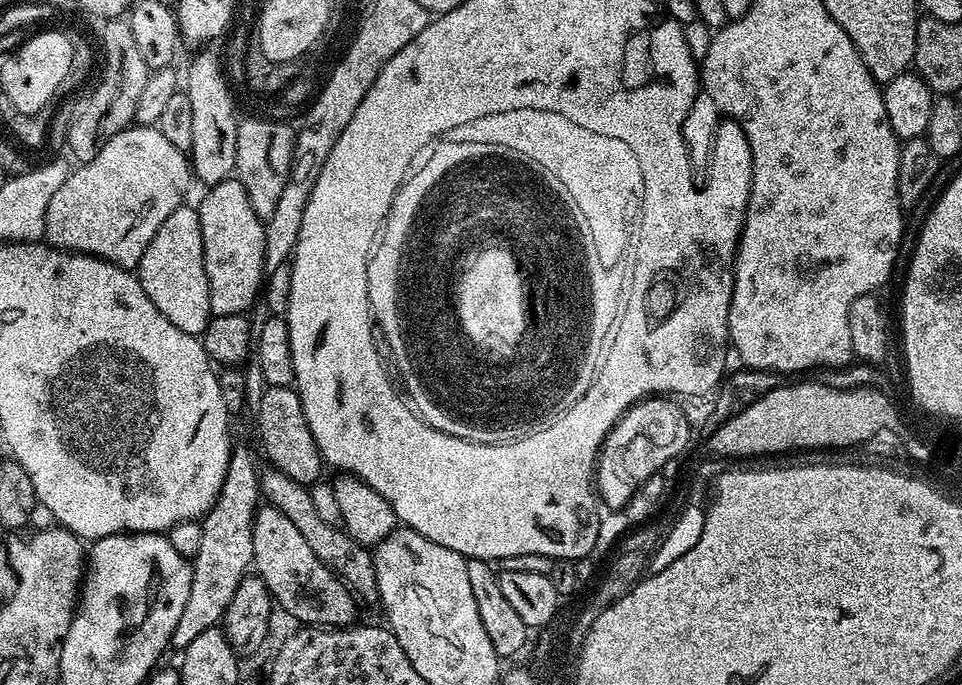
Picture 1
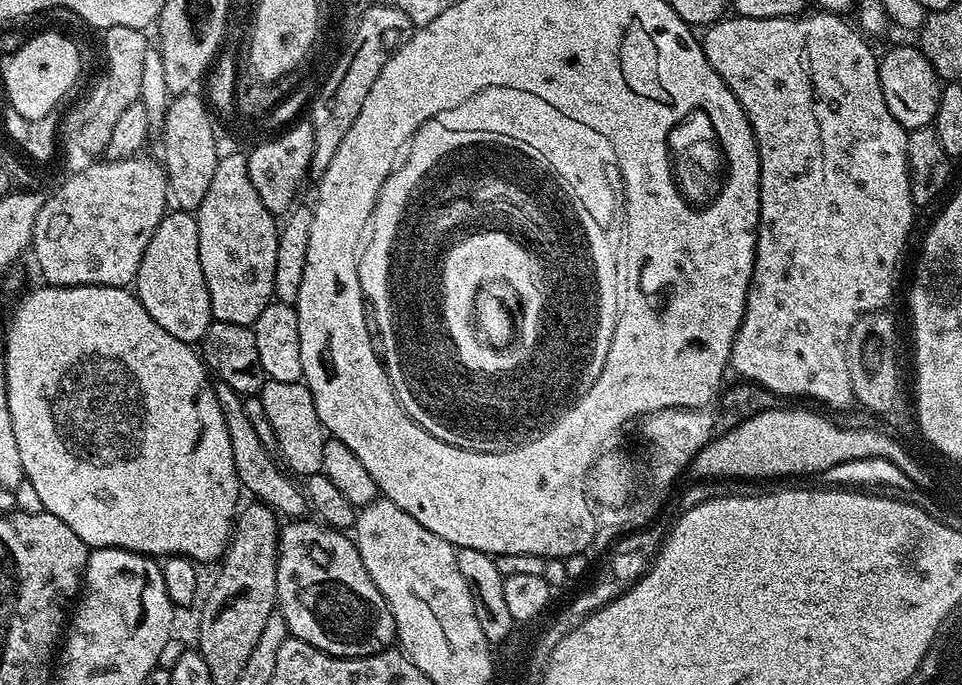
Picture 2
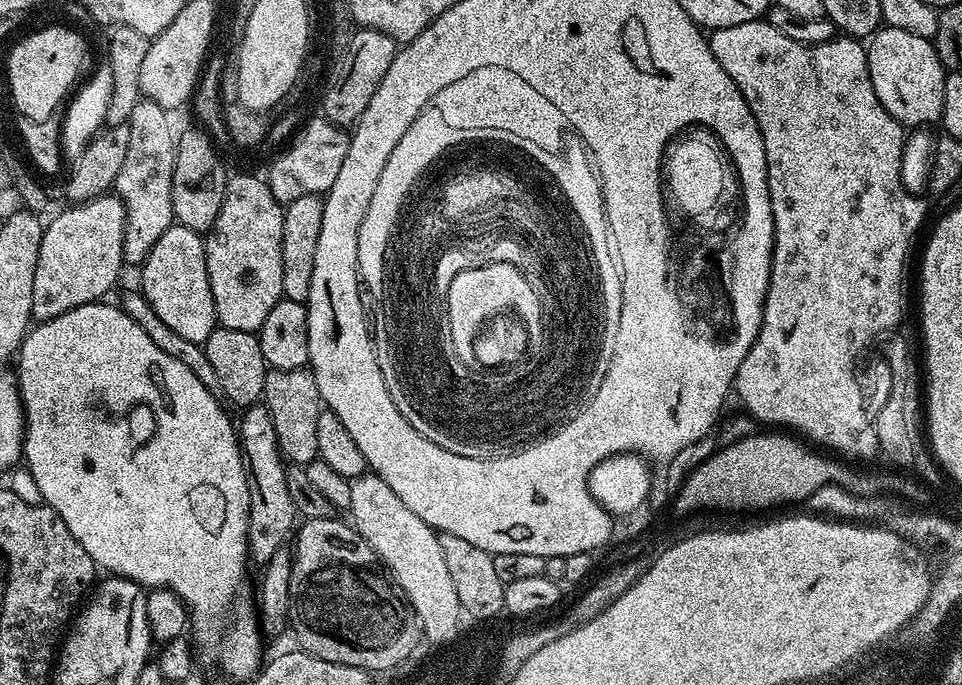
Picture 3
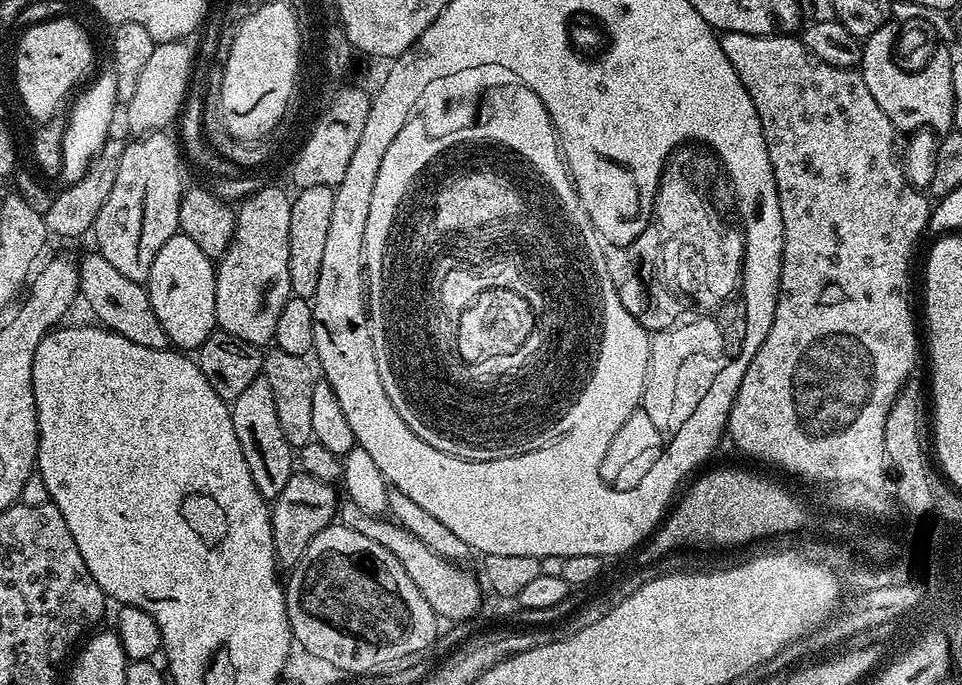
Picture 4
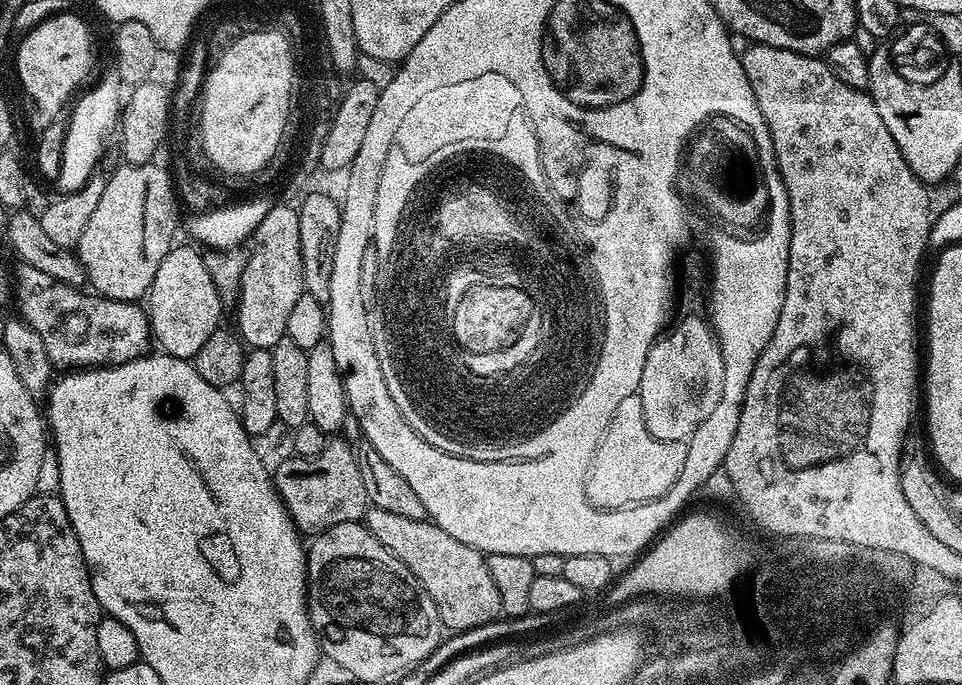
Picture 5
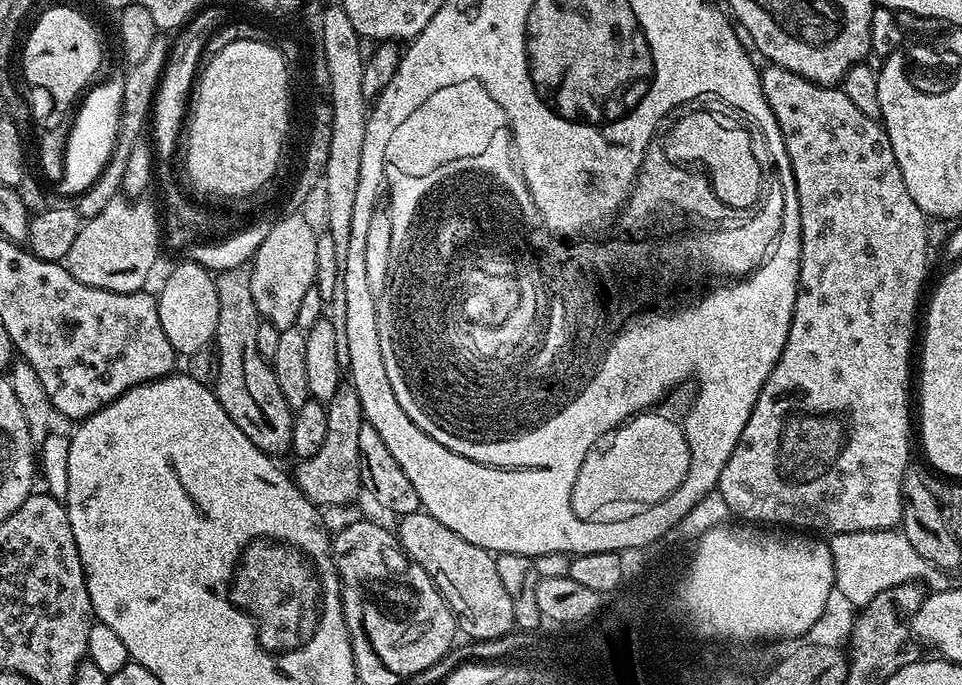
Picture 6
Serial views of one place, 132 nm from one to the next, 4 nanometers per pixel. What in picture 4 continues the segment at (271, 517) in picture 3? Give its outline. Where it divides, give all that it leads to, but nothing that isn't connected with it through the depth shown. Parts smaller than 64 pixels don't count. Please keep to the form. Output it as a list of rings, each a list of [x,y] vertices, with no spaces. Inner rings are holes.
[[[259,375],[250,386],[231,401],[230,411],[234,422],[234,434],[238,434],[238,446],[242,446],[242,454],[246,454],[246,466],[250,466],[250,478],[254,486],[271,502],[278,494],[282,494],[282,486],[294,471],[294,449],[286,442],[282,434],[282,425],[278,422],[278,410],[274,406],[274,393],[270,390],[270,382],[264,375]]]

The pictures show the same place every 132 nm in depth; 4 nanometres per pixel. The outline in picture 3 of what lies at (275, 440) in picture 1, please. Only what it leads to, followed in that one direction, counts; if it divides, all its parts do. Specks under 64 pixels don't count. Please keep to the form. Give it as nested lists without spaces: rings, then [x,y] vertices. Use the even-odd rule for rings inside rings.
[[[307,367],[278,370],[265,374],[262,403],[268,409],[270,422],[274,422],[274,434],[278,434],[280,454],[292,466],[309,464],[318,457],[318,414],[322,401],[318,394],[318,382]]]

